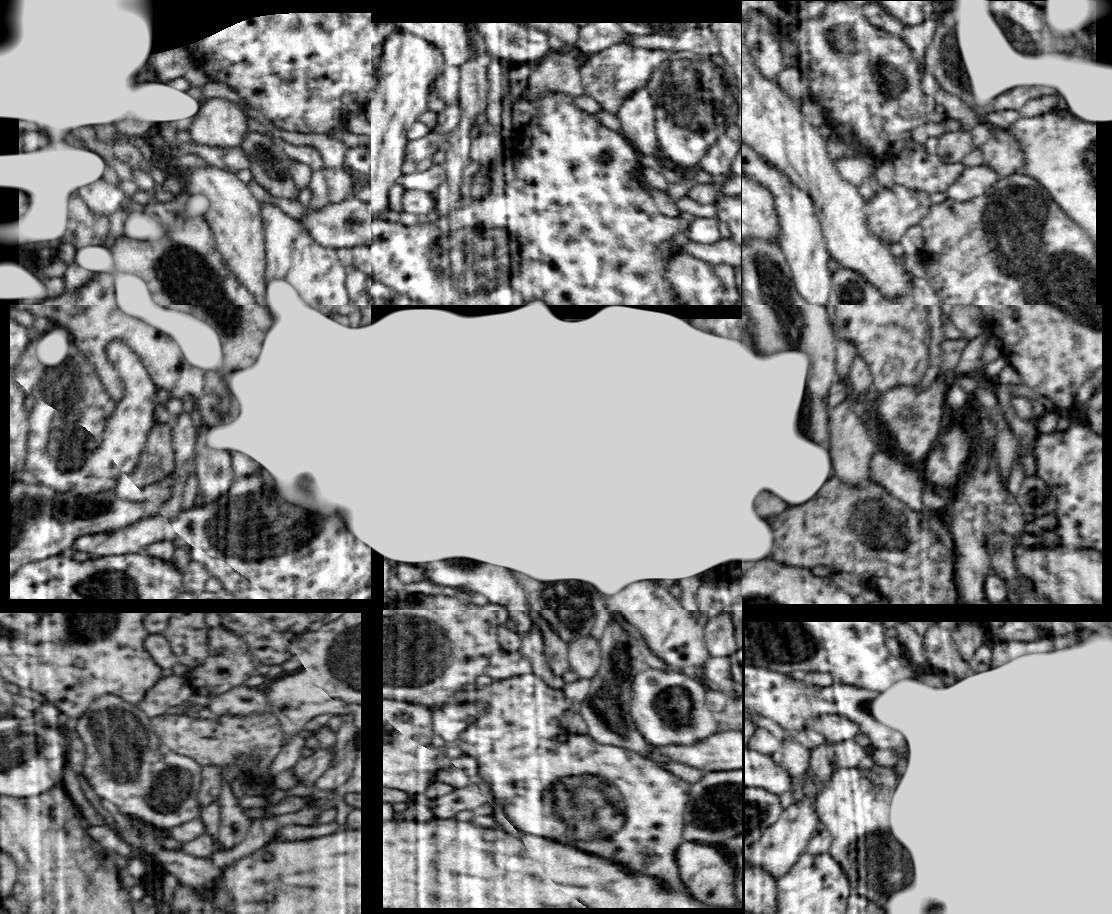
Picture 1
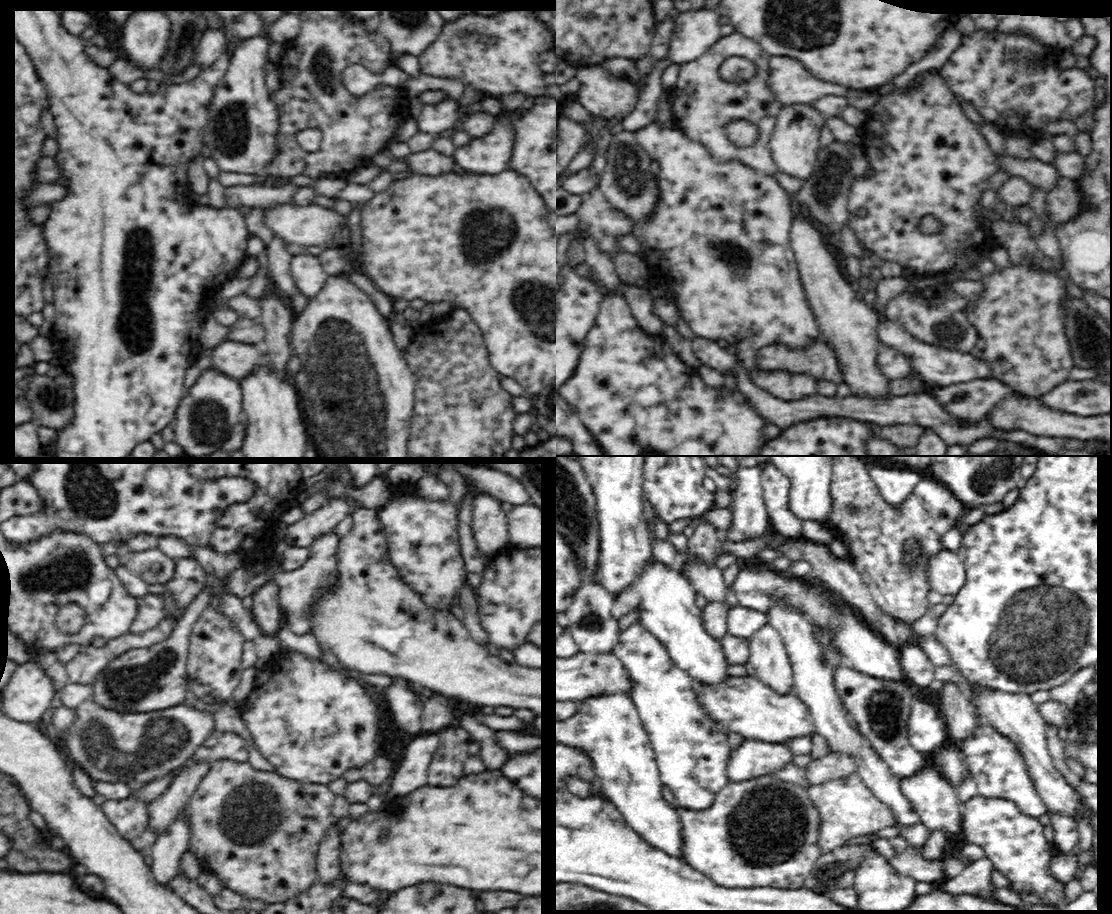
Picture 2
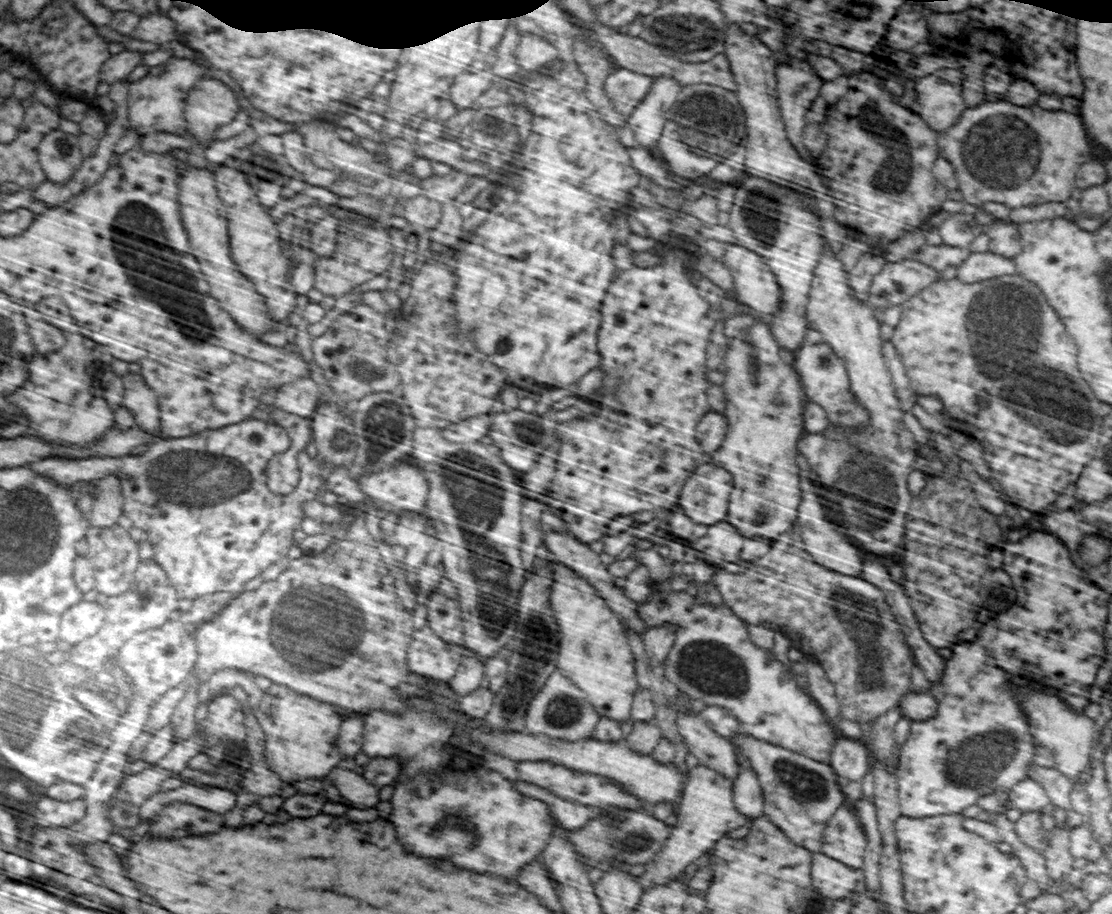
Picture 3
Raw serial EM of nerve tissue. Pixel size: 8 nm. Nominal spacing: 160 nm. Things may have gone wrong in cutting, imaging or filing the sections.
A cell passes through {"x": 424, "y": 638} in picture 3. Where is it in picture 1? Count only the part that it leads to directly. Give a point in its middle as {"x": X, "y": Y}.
{"x": 506, "y": 665}

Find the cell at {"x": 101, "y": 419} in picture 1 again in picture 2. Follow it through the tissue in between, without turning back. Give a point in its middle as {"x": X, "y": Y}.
{"x": 578, "y": 300}

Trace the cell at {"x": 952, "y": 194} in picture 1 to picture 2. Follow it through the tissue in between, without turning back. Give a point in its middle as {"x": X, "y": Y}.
{"x": 491, "y": 155}

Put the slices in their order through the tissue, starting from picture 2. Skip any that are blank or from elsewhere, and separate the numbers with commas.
2, 3, 1

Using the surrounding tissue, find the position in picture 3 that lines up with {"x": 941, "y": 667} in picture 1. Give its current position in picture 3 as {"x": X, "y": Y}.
{"x": 863, "y": 744}

